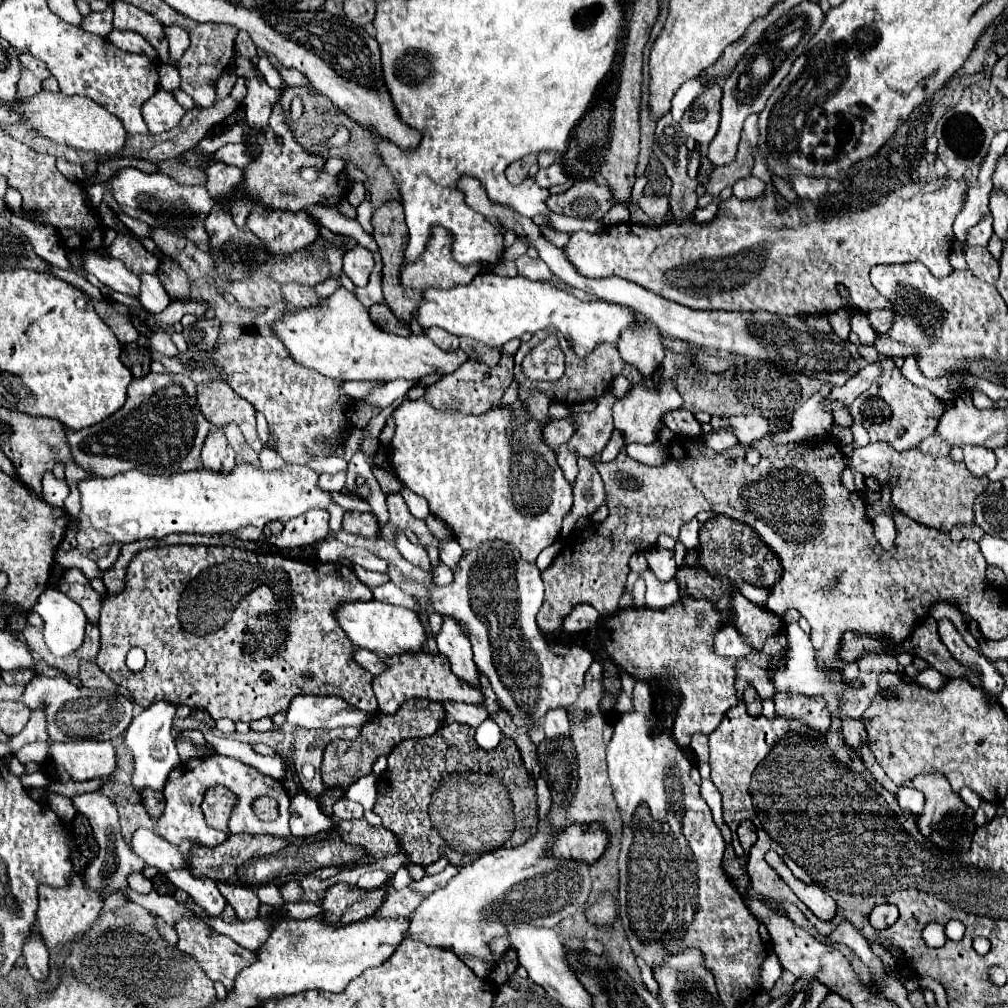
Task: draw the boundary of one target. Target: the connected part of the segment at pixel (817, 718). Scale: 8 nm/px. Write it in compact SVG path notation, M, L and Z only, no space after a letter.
M775 693L777 715L785 719L797 719L817 733L825 733L831 723L823 697L805 697L791 693Z

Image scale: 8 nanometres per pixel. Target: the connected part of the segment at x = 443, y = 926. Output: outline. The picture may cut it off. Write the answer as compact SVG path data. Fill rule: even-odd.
M541 833L527 843L519 847L499 847L495 851L489 851L475 859L473 863L459 869L457 877L449 881L443 889L433 891L427 895L421 905L411 913L409 927L405 931L405 939L411 941L423 941L429 947L441 947L445 951L453 951L457 957L473 957L481 959L489 965L489 969L495 967L495 955L489 949L489 943L497 937L505 937L505 921L513 917L513 921L529 921L537 927L555 927L563 917L573 915L579 907L585 905L589 891L591 891L591 877L589 877L589 865L577 863L577 861L559 861L547 857L549 839L553 833Z

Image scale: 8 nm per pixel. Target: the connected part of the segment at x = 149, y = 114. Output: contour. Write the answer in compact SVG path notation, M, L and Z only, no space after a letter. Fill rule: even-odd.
M159 89L149 101L145 101L145 105L141 107L141 113L149 131L153 135L161 135L173 129L181 121L185 109L173 99L169 91Z

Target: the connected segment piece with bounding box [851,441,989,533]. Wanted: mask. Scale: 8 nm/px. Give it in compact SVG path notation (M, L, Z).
M881 441L855 449L851 465L865 477L877 479L879 485L889 485L897 511L905 513L921 525L943 533L949 533L953 525L975 523L975 499L985 491L985 485L989 485L987 477L973 477L967 471L965 463L955 463L949 457L935 459L921 453L919 449L895 451L893 447Z

